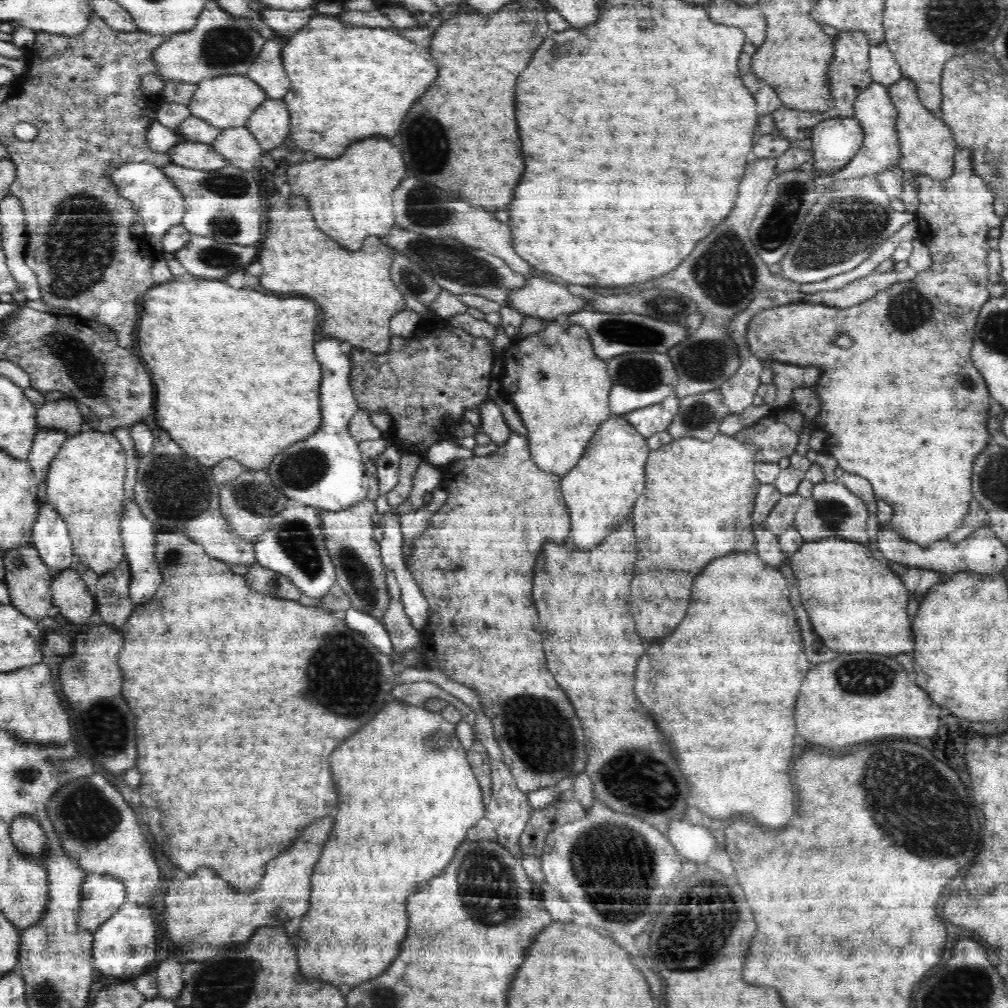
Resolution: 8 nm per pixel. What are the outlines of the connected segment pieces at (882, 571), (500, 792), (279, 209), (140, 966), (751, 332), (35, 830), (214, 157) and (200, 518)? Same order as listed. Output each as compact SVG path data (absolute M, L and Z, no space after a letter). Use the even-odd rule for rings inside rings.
M823 538L805 541L790 556L790 566L798 578L802 604L810 616L814 632L830 650L838 652L864 652L876 654L902 654L914 648L915 633L908 617L906 605L910 600L907 585L902 584L895 571L890 572L878 560L874 560L868 546L843 538Z
M494 759L490 761L492 794L488 804L485 805L484 816L468 829L466 840L498 840L513 853L516 860L521 860L523 854L519 847L519 838L527 827L528 819L534 808L528 800L527 793L517 787L511 768L508 768L505 762Z
M272 196L270 198L270 212L268 212L268 232L262 242L262 250L258 255L258 262L262 265L263 273L260 276L260 284L270 292L290 292L298 296L308 296L320 304L324 322L322 332L326 336L338 338L342 342L350 342L353 348L370 349L374 353L388 352L390 338L393 333L390 330L390 320L394 314L406 310L405 297L395 288L390 277L390 268L394 251L386 246L381 237L365 237L366 246L360 249L344 249L324 232L318 230L312 212L308 210L308 204L304 198L288 198Z
M126 901L93 932L92 966L110 976L136 976L156 958L156 922L150 908Z
M958 150L953 163L952 176L944 178L944 180L928 177L927 174L914 173L917 177L915 184L919 198L919 208L915 212L915 218L919 228L919 239L928 247L932 257L929 268L918 273L914 280L896 282L896 284L872 295L872 298L865 300L862 304L855 304L848 308L836 308L836 306L826 306L826 304L800 301L761 310L752 317L748 323L748 328L745 330L745 340L748 343L749 352L756 355L756 358L760 359L761 362L766 363L767 360L771 359L772 362L776 363L809 367L820 366L822 374L812 382L814 391L819 397L820 406L822 406L818 417L814 419L814 424L827 434L824 446L826 453L838 461L842 470L857 474L870 481L876 500L884 500L893 509L890 528L904 540L915 542L922 547L930 546L930 544L944 538L955 537L958 531L956 528L959 528L964 516L968 514L968 504L973 499L972 460L976 460L976 452L981 452L991 442L987 429L991 396L984 377L980 374L979 369L974 368L972 360L968 360L968 358L970 358L970 350L972 350L972 342L974 342L974 326L976 326L980 308L990 297L990 293L986 289L991 274L987 261L987 252L990 249L987 236L992 228L1001 226L1002 220L994 212L994 191L988 188L986 182L982 182L983 178L975 172L975 156L972 154L972 150ZM840 336L852 338L854 344L850 348L840 348L836 344L836 340Z
M22 816L22 818L10 820L9 825L11 839L16 845L16 850L46 867L50 840L47 840L47 833L40 827L40 823Z
M180 142L168 150L168 156L172 163L195 170L214 171L229 166L212 144Z
M174 440L166 444L157 441L149 452L143 453L139 460L137 479L134 488L137 512L144 515L158 531L180 532L203 546L206 554L214 556L229 565L256 565L256 555L253 554L253 544L232 534L229 524L220 510L220 487L214 480L211 467L200 464L190 456Z

